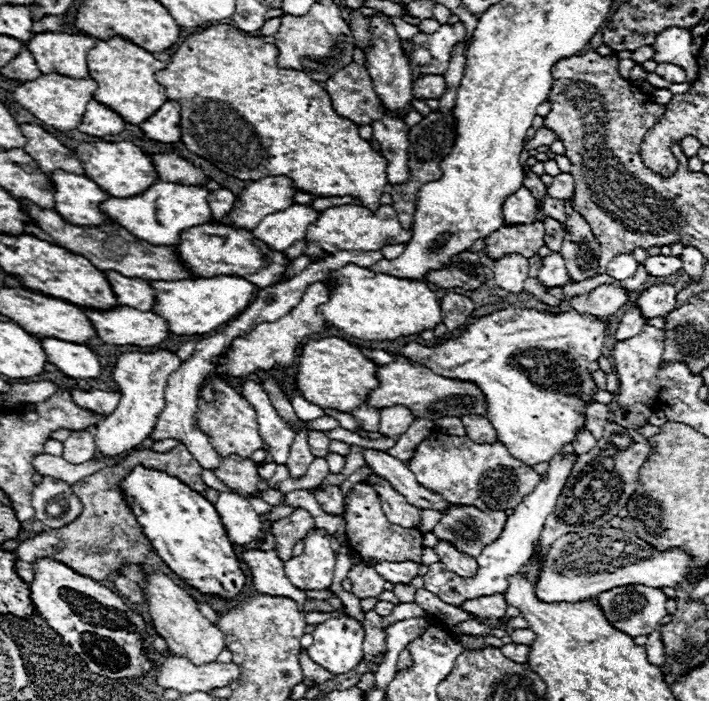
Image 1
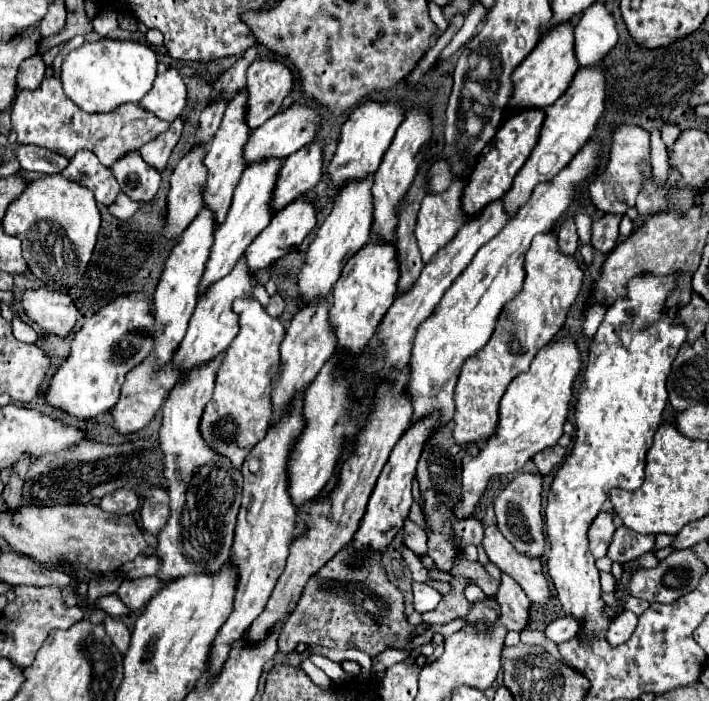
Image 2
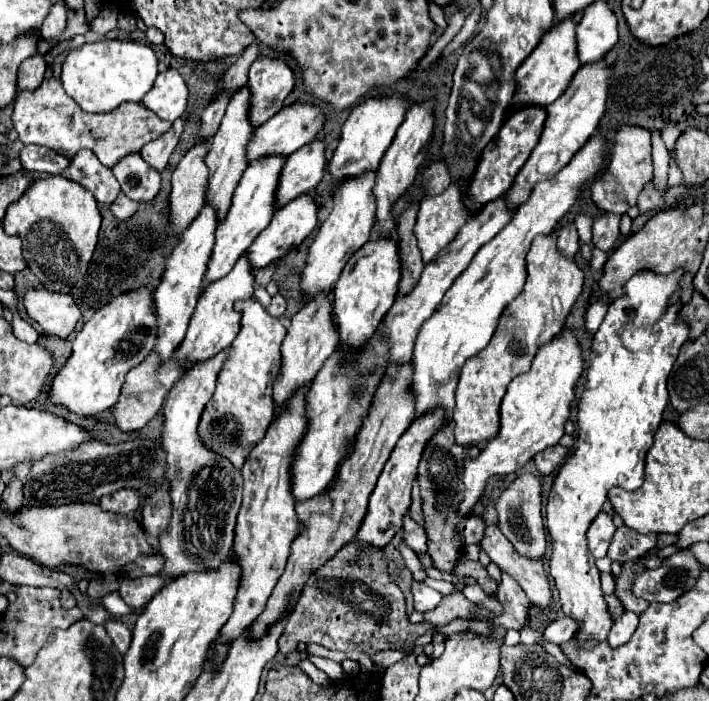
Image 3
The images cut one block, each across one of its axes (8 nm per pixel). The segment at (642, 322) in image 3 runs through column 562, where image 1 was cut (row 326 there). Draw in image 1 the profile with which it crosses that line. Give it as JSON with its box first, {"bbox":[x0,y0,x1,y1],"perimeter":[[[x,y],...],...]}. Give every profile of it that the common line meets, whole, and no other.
{"bbox":[402,308,610,466],"perimeter":[[[514,308],[492,312],[488,316],[472,318],[458,336],[446,338],[440,344],[404,342],[402,356],[412,364],[422,364],[434,370],[434,374],[468,380],[480,386],[488,404],[488,420],[496,428],[496,436],[514,458],[534,466],[548,462],[554,454],[562,452],[566,442],[572,442],[576,428],[584,426],[584,408],[592,400],[594,380],[590,376],[590,364],[602,356],[604,338],[610,332],[610,320],[602,320],[588,314],[568,312],[540,312],[534,308]]]}

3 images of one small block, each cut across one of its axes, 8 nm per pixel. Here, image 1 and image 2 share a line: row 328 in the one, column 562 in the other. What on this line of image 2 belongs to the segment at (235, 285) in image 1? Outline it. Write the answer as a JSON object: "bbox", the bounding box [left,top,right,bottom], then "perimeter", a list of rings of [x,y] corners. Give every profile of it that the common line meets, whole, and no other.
{"bbox":[406,142,600,428],"perimeter":[[[588,142],[572,162],[558,172],[550,182],[538,184],[532,192],[530,202],[520,208],[514,220],[510,220],[488,244],[484,244],[466,266],[466,270],[454,280],[448,288],[446,296],[436,306],[436,312],[420,324],[416,332],[416,340],[412,344],[410,356],[410,380],[406,382],[406,394],[412,400],[414,414],[410,424],[438,414],[438,428],[448,424],[454,416],[454,388],[458,382],[460,368],[466,358],[480,352],[486,342],[490,340],[498,314],[502,312],[504,304],[510,302],[522,288],[524,282],[524,254],[530,248],[530,242],[540,232],[550,232],[558,218],[564,216],[568,206],[572,204],[576,186],[594,174],[596,164],[600,160],[600,144]]]}

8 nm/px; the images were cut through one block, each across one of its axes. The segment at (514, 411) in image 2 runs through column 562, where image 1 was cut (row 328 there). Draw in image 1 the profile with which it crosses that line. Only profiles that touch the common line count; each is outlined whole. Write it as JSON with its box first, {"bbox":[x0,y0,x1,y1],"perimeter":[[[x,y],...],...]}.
{"bbox":[318,264,442,340],"perimeter":[[[356,264],[332,270],[324,282],[330,284],[330,300],[324,306],[318,306],[318,312],[334,328],[354,338],[396,340],[418,334],[426,328],[436,328],[436,324],[442,322],[440,300],[424,282],[394,278]]]}

